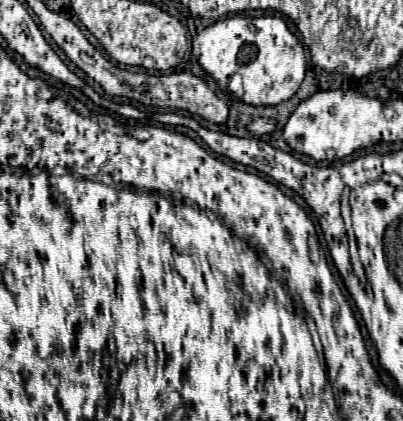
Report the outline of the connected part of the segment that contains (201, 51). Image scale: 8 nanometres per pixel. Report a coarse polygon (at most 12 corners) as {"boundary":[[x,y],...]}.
{"boundary":[[225,17],[193,39],[241,101],[291,99],[305,49],[279,17]]}

